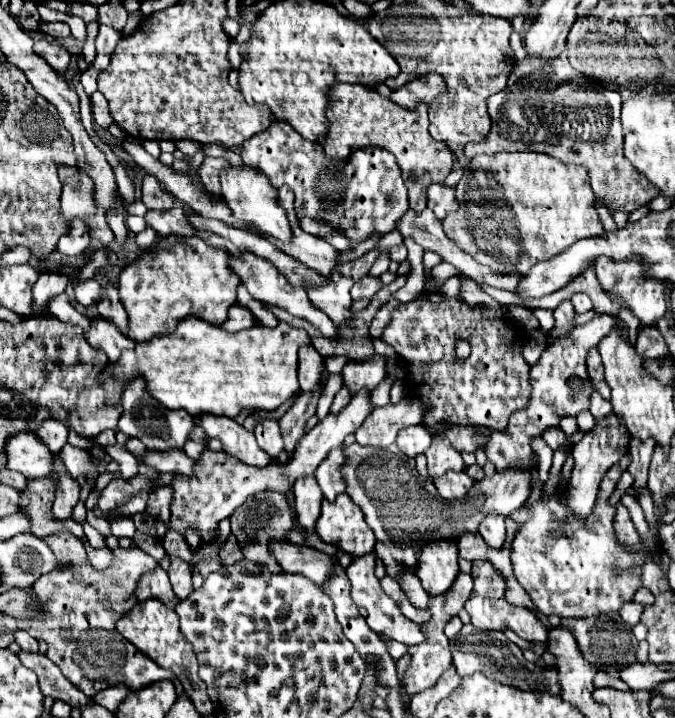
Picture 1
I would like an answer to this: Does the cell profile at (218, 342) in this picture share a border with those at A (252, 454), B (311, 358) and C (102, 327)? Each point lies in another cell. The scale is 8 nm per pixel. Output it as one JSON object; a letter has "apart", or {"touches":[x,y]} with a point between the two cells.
{"A":{"touches":[218,415]},"B":{"touches":[297,364]},"C":{"touches":[120,353]}}

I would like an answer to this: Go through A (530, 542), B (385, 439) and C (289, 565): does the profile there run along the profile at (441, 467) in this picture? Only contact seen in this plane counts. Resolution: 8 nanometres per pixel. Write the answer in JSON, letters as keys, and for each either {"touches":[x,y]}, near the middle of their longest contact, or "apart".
{"A":"apart","B":"apart","C":"apart"}

